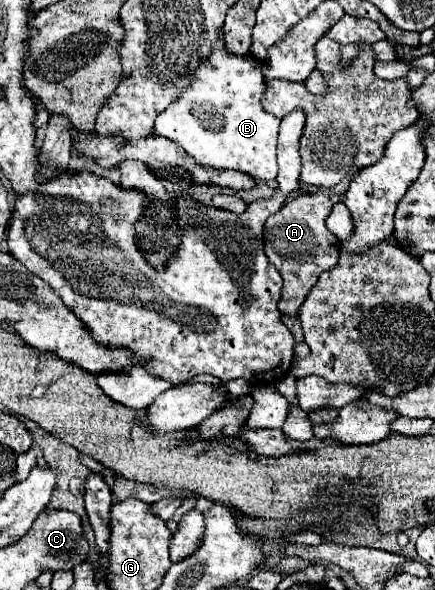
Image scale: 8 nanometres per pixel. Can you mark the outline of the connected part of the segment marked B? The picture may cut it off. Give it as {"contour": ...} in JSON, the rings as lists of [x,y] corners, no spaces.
{"contour":[[[218,31],[218,41],[212,43],[212,51],[206,61],[196,65],[196,69],[188,75],[190,85],[186,91],[166,107],[156,117],[154,131],[158,135],[168,137],[182,145],[198,163],[208,167],[220,167],[220,169],[238,169],[250,173],[256,181],[264,183],[276,177],[278,173],[278,161],[276,161],[276,139],[278,139],[278,127],[280,119],[276,115],[270,115],[262,107],[262,97],[266,91],[266,81],[260,71],[260,61],[252,59],[252,55],[232,55],[224,47],[224,31]]]}

